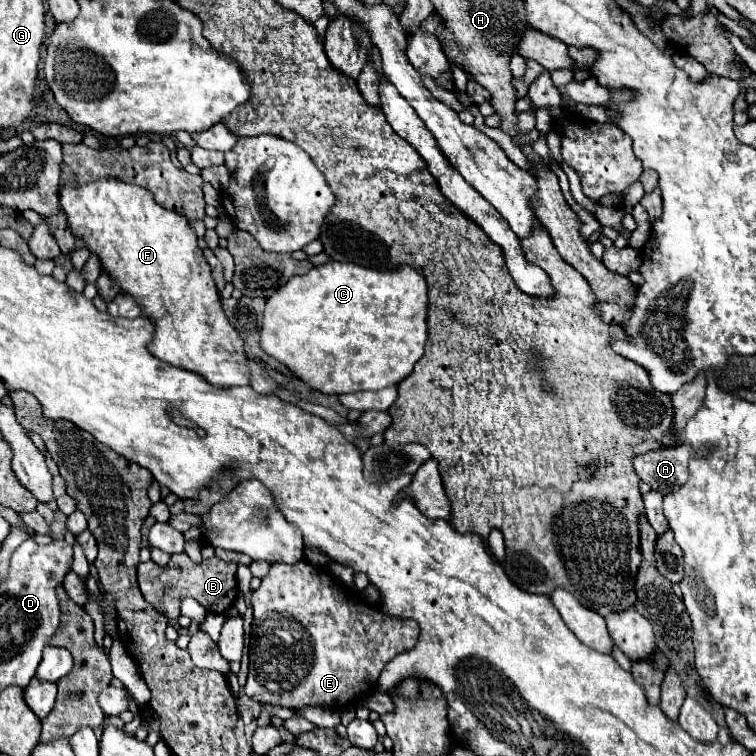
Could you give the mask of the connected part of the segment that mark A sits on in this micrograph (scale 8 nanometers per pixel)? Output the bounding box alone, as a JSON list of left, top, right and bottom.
[634,445,696,495]

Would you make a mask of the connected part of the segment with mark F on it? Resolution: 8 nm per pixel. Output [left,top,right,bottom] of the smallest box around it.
[60,179,250,387]

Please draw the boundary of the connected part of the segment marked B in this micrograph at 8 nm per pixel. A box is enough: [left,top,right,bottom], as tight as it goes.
[138,555,238,619]

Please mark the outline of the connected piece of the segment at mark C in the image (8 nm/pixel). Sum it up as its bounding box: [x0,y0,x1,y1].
[260,261,428,395]

